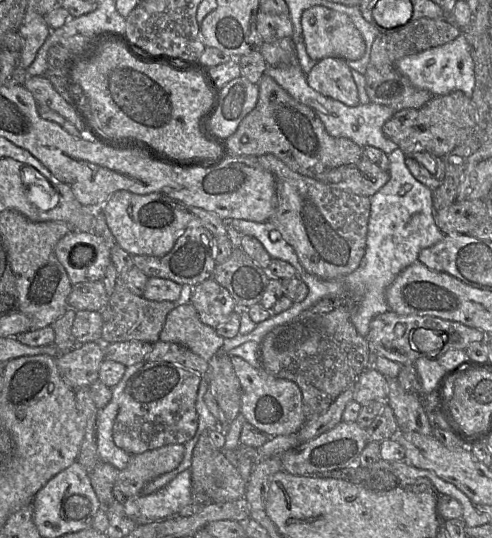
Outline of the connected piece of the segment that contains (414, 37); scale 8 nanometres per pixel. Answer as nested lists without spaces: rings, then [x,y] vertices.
[[[420,18],[409,22],[402,29],[392,33],[379,33],[375,38],[371,56],[365,73],[366,92],[372,103],[388,106],[396,111],[406,108],[419,108],[434,96],[423,89],[416,88],[409,79],[396,68],[396,62],[408,55],[416,54],[449,43],[463,35],[462,30],[451,19]]]

